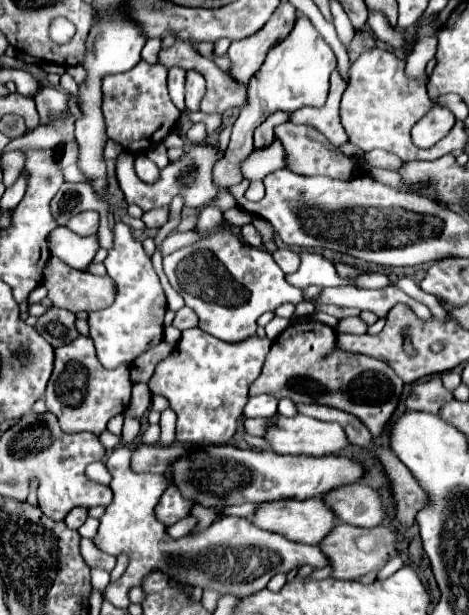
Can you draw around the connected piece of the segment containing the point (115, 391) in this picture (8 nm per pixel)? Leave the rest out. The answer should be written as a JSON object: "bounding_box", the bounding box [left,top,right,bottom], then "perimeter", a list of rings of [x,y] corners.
{"bounding_box":[46,337,130,435],"perimeter":[[[78,337],[70,345],[58,347],[54,357],[54,371],[46,387],[46,407],[60,421],[62,431],[78,433],[90,431],[100,435],[106,429],[106,423],[124,413],[130,405],[130,367],[120,365],[116,369],[104,369],[96,357],[94,343],[90,337]]]}

